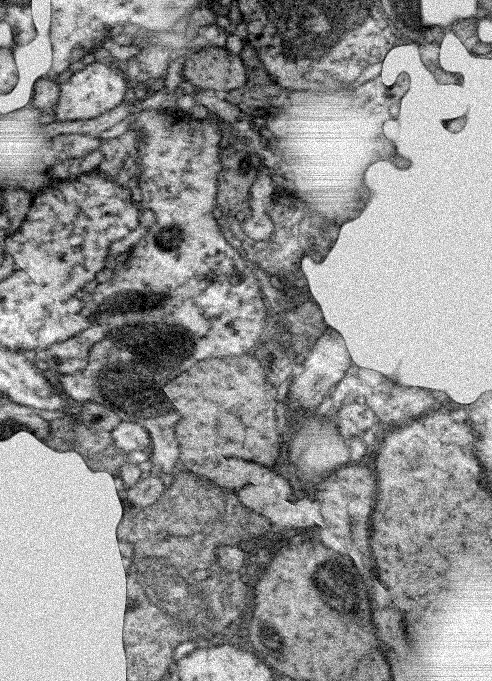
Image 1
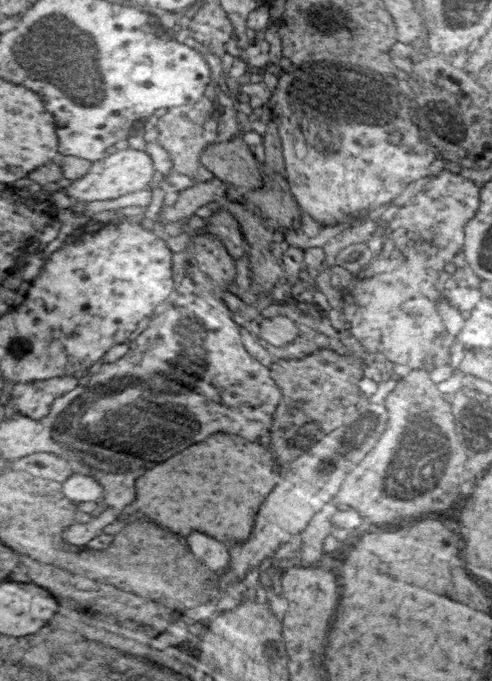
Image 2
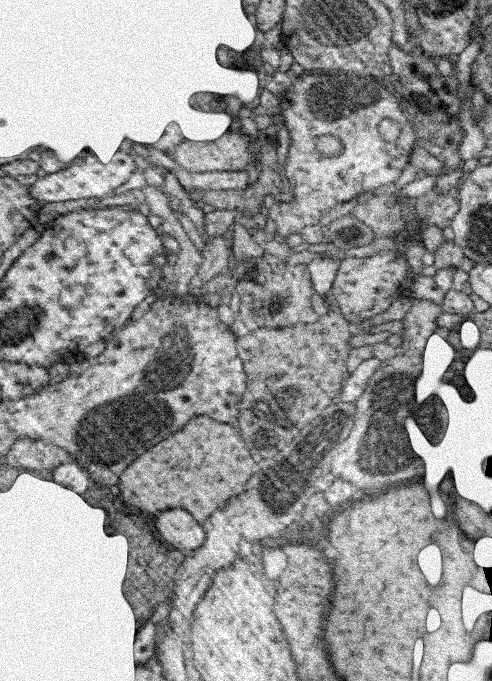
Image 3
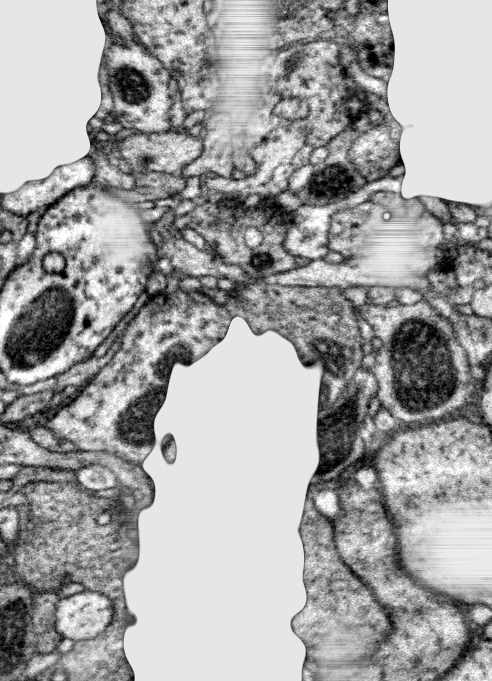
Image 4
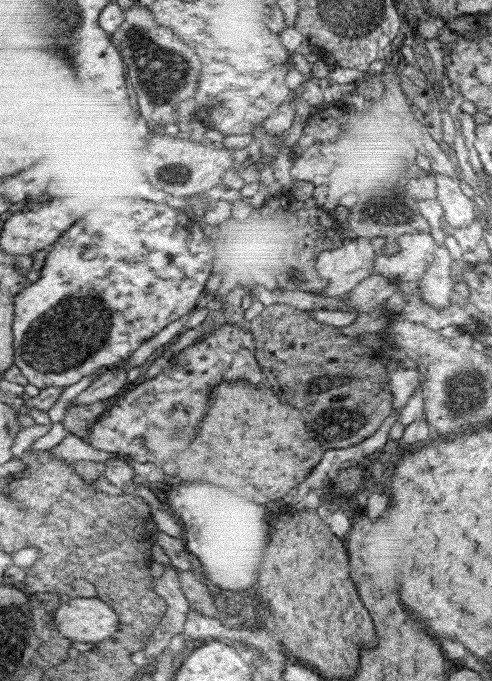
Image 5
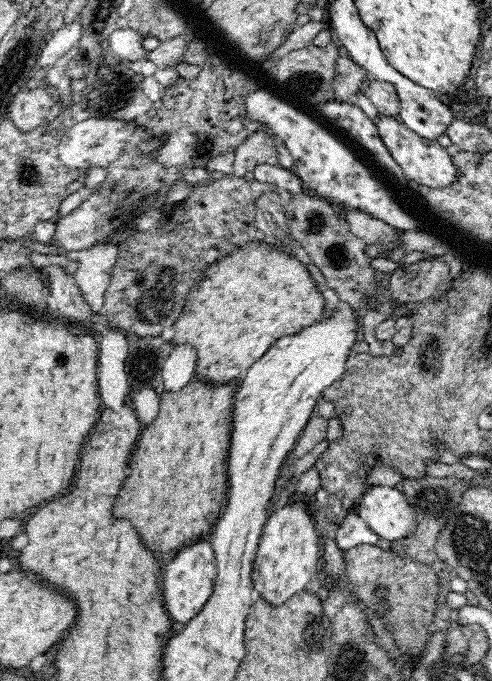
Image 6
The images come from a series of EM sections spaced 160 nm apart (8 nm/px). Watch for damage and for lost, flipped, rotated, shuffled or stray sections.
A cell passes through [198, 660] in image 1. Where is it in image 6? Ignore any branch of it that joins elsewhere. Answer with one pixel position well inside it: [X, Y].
[288, 550]

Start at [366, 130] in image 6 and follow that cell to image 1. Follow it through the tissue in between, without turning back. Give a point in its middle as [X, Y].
[65, 240]

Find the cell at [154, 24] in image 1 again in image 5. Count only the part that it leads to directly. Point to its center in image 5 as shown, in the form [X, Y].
[57, 10]

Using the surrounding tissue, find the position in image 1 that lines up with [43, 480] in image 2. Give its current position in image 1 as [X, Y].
[84, 426]

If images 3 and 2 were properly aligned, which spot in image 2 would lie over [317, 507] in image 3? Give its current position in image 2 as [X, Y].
[327, 520]

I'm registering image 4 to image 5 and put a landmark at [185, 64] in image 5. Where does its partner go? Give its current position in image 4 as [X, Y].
[151, 67]

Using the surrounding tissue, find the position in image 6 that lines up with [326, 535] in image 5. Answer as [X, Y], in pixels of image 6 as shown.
[156, 437]

